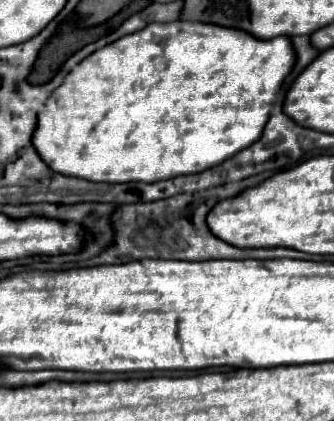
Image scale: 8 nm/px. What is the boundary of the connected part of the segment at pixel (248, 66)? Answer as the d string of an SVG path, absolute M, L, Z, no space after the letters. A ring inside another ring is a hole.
M169 22L169 24L149 24L145 30L139 30L135 34L129 34L97 52L93 52L89 58L79 62L63 80L61 84L49 94L45 106L37 114L37 128L33 134L33 146L41 160L55 172L63 176L73 178L85 178L89 182L109 182L109 184L121 184L121 182L159 182L167 178L175 178L181 174L197 174L211 166L221 164L223 160L231 158L245 146L251 146L261 136L261 130L265 128L265 122L269 120L269 110L277 98L277 92L285 80L285 76L291 72L295 64L295 50L289 42L289 38L273 38L269 42L261 42L253 36L241 34L241 30L225 30L219 26L199 24L199 22Z

